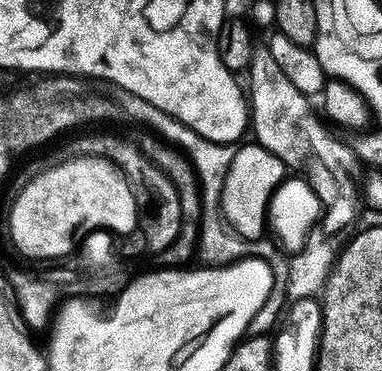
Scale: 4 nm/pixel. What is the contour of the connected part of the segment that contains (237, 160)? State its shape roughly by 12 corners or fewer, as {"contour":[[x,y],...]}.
{"contour":[[258,142],[234,151],[219,195],[236,235],[258,241],[281,159]]}

